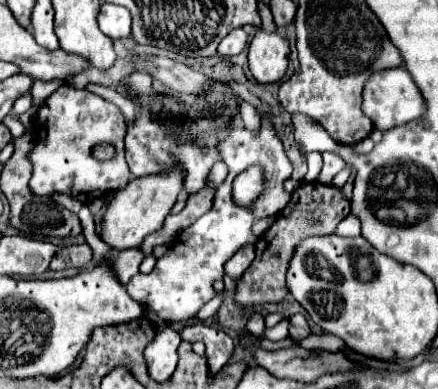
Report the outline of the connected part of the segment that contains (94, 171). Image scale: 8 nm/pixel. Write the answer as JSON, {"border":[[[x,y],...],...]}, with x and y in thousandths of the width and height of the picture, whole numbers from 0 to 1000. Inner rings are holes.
{"border":[[[137,221],[137,231],[100,262],[82,298],[82,386],[68,396],[78,422],[68,488],[87,504],[155,494],[183,519],[205,519],[283,483],[297,468],[292,422],[283,416],[283,324],[283,298],[256,262],[196,226]],[[224,370],[260,375],[265,396],[251,411],[219,411],[210,386]]]}

